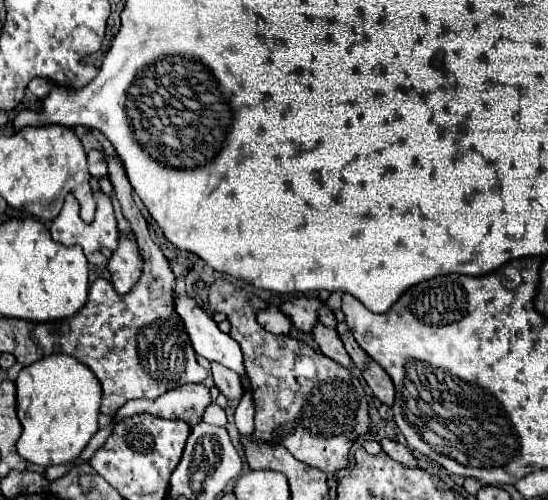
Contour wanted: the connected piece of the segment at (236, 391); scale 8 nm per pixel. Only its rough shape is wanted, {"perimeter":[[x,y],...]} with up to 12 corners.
{"perimeter":[[212,363],[216,387],[226,399],[240,399],[244,389],[234,371]]}

